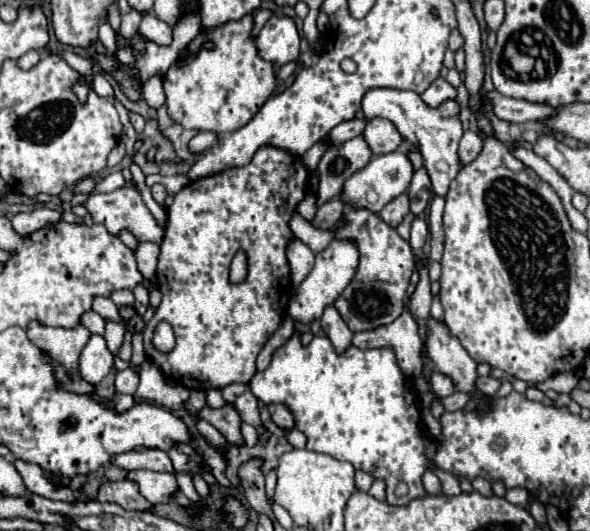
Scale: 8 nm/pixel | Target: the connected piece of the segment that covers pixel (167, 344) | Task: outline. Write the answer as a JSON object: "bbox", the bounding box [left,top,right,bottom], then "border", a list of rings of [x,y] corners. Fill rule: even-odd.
{"bbox":[153,323,175,353],"border":[[[159,323],[155,327],[155,335],[153,335],[153,345],[157,351],[161,353],[169,353],[175,347],[175,335],[173,335],[173,327],[169,323]]]}

